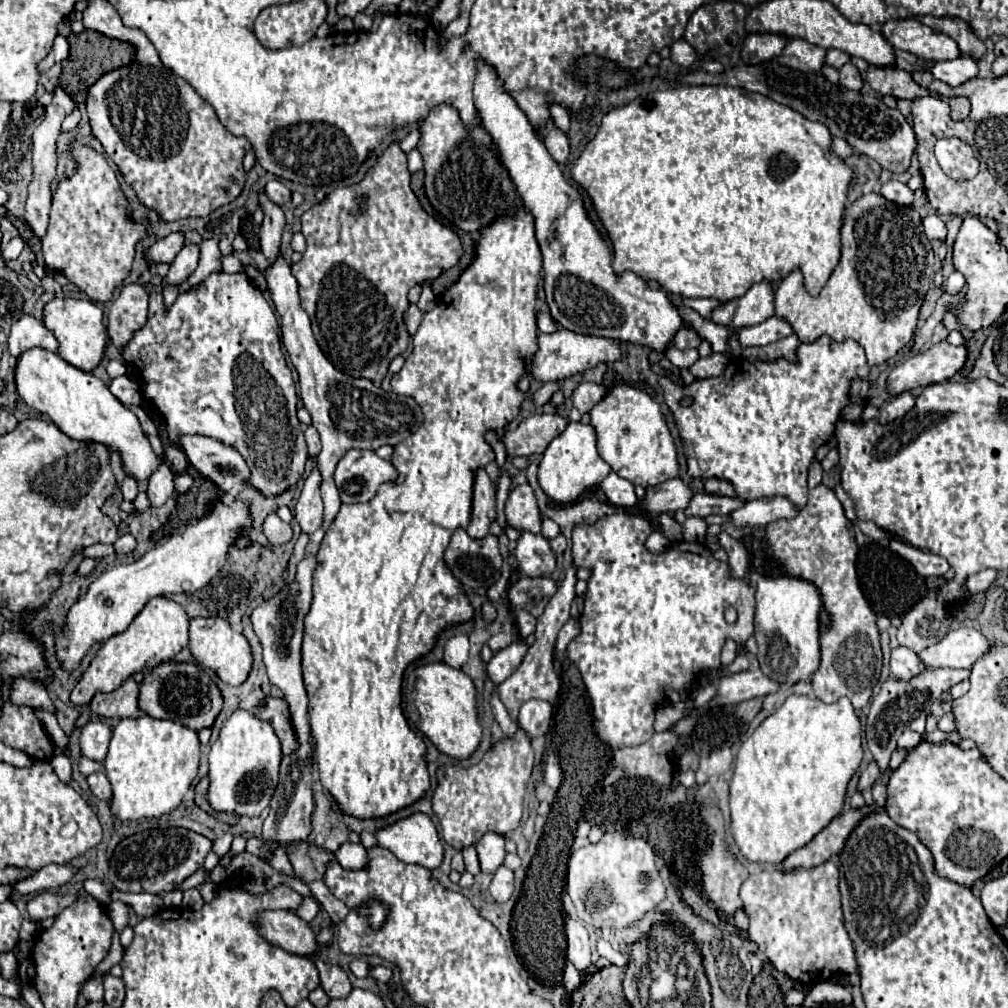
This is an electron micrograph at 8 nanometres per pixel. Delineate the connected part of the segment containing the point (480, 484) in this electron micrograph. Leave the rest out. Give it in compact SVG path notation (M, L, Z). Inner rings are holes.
M477 470L475 474L475 492L473 492L473 512L467 534L475 540L481 540L489 534L491 522L497 518L495 512L495 486L485 474L485 470Z

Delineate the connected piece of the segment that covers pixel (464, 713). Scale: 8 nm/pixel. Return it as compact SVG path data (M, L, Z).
M443 662L421 666L411 676L405 700L407 700L405 708L407 716L437 746L439 752L455 760L467 760L479 748L483 728L477 716L477 690L473 680L465 672L451 668Z

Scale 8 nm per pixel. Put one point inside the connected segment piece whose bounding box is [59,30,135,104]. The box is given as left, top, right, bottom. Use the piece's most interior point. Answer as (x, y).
(91, 54)

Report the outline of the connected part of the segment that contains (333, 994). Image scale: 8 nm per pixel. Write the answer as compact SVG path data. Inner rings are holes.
M311 958L317 964L319 978L321 978L321 988L327 992L329 998L347 998L351 992L351 982L347 978L347 972L335 964L327 964L323 960Z

